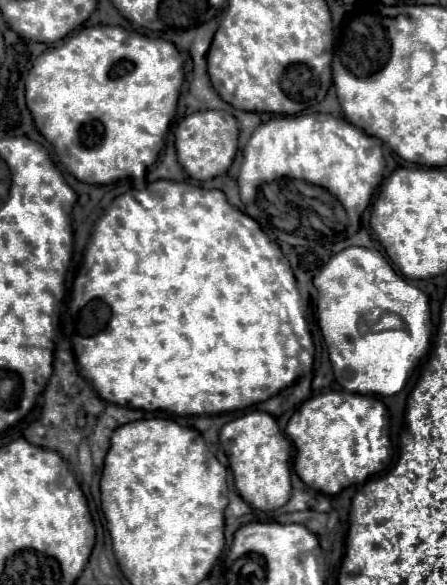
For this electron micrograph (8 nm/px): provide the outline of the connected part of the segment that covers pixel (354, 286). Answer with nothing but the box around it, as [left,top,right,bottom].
[313,247,431,395]

